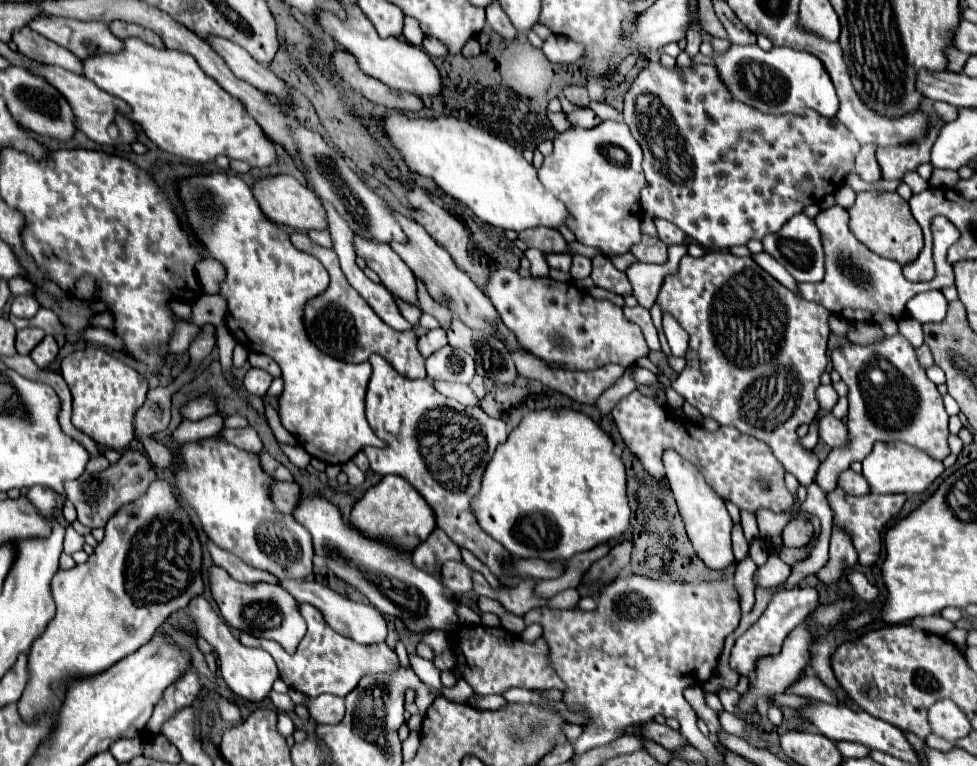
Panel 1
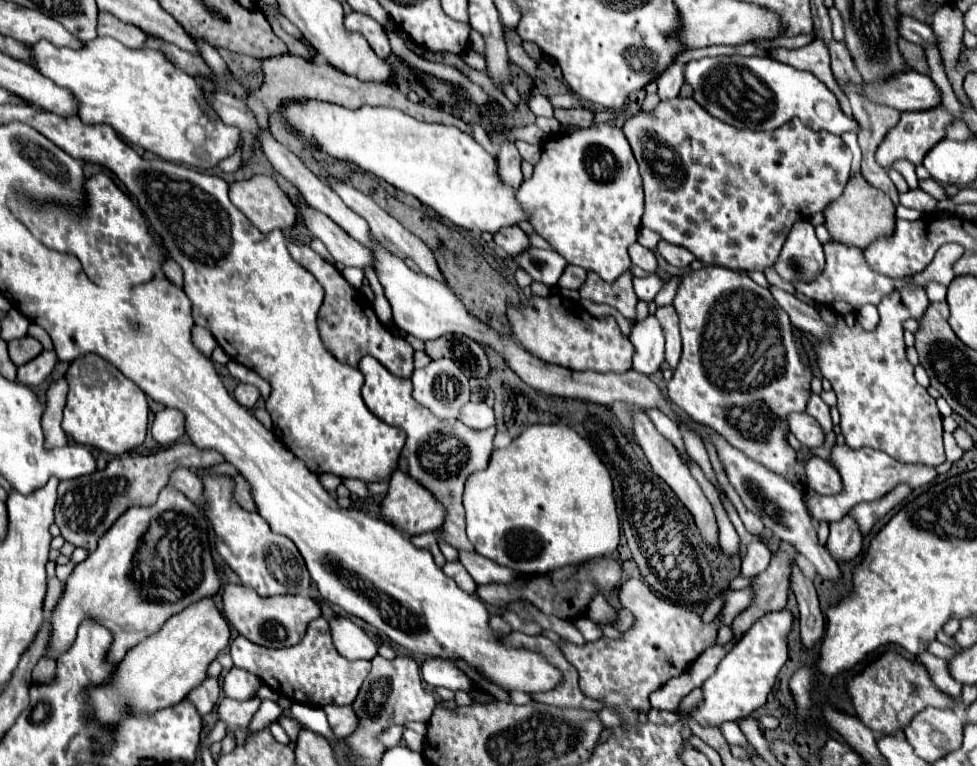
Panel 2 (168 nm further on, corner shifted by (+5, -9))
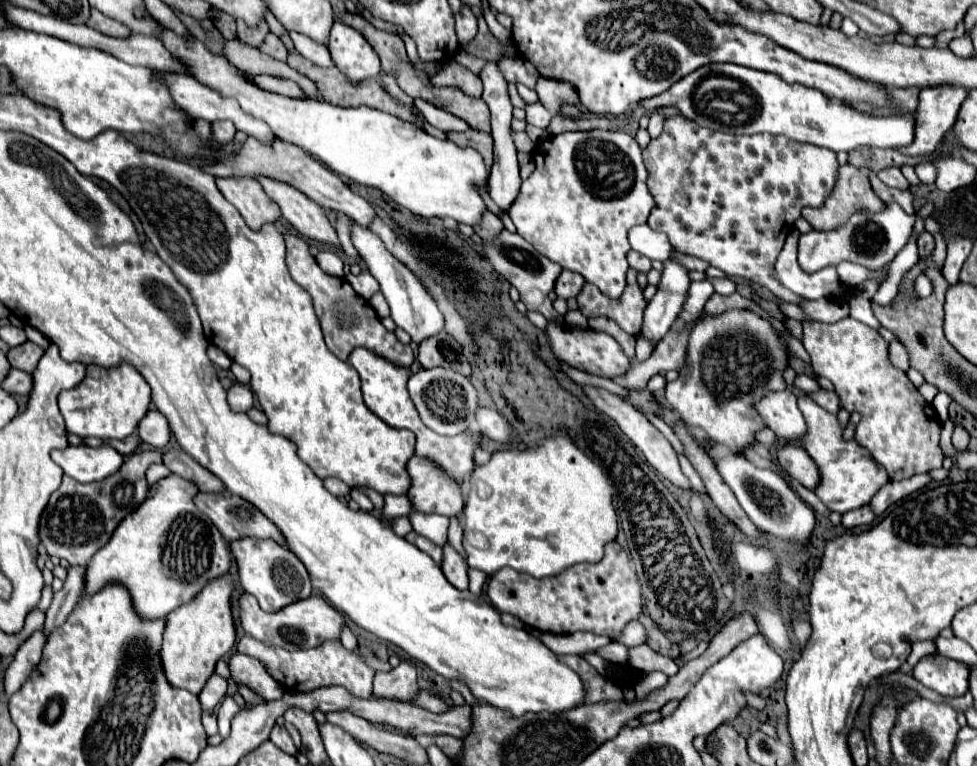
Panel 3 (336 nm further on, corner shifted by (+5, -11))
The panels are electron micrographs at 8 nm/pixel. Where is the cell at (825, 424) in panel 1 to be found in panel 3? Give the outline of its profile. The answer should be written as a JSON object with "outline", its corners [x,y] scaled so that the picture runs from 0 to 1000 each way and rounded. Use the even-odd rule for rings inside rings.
{"outline":[[[792,510],[782,516],[774,526],[782,552],[800,573],[800,576],[819,576],[827,563],[827,555],[815,529],[811,510]]]}

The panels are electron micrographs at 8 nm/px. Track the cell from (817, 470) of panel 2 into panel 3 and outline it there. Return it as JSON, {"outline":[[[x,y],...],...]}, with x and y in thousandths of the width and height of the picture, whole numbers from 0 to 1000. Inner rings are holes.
{"outline":[[[817,581],[798,584],[796,586],[796,604],[809,623],[819,628],[825,638],[833,641],[841,628],[833,599],[823,589],[823,584],[817,584]]]}

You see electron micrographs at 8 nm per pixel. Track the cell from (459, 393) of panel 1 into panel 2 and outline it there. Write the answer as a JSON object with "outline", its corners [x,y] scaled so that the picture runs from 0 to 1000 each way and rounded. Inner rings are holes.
{"outline":[[[479,526],[473,531],[471,550],[483,560],[499,560],[508,555],[508,544],[504,531],[495,526]]]}

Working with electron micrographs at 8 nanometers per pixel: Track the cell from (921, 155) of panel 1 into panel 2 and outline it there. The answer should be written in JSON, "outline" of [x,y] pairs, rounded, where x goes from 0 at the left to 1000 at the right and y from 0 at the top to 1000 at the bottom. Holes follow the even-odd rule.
{"outline":[[[958,137],[954,142],[948,142],[948,145],[931,145],[931,148],[923,148],[921,153],[921,161],[909,171],[907,181],[903,184],[903,189],[899,192],[897,197],[897,210],[905,218],[905,221],[911,221],[911,215],[917,210],[917,208],[929,208],[933,210],[936,215],[942,215],[946,202],[966,181],[968,176],[968,166],[976,158],[976,153],[970,148],[970,142],[966,137]]]}

